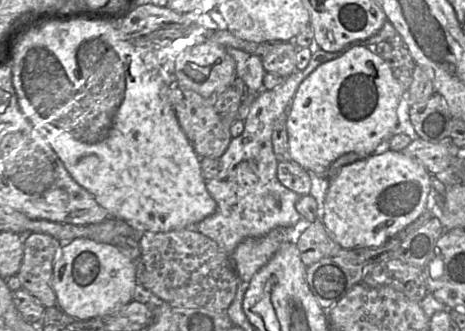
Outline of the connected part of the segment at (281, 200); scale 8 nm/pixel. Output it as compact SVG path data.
M349 44L344 49L337 52L327 52L318 49L311 54L309 63L303 71L295 70L290 75L283 78L282 82L274 88L258 92L244 119L243 132L237 137L231 137L226 150L218 159L216 176L209 180L205 180L207 191L216 202L216 210L193 227L201 234L215 241L228 256L231 255L242 240L246 238L262 237L274 228L292 228L302 219L302 216L295 208L295 203L300 195L286 188L277 178L278 161L274 154L271 141L273 124L291 102L301 81L318 65L336 58L352 45L354 44Z

